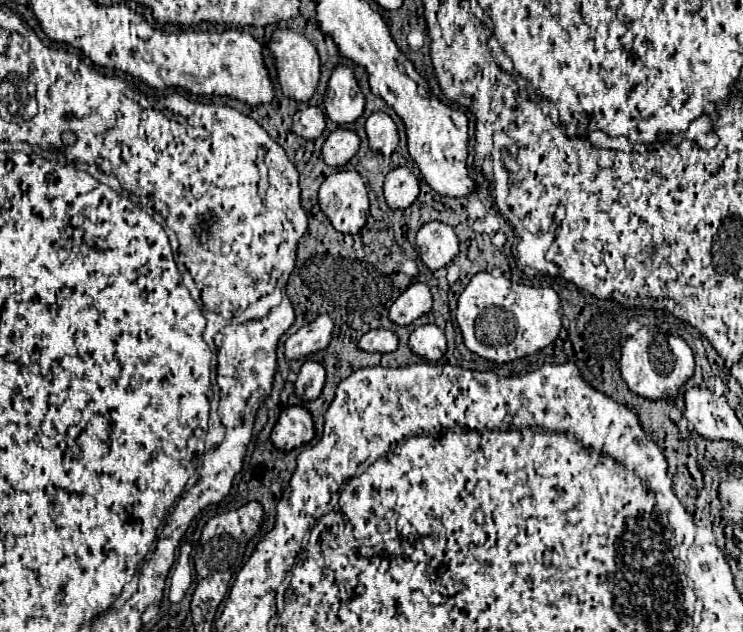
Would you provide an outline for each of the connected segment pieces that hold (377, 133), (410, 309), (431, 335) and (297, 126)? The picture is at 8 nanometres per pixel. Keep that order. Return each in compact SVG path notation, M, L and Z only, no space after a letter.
M373 113L365 123L365 131L369 131L369 149L373 153L389 157L395 151L399 143L397 125L387 113Z
M413 283L389 307L389 321L395 325L409 325L431 309L431 293L425 283Z
M421 325L409 337L409 349L419 355L427 357L429 361L439 361L447 351L445 333L437 325Z
M303 107L293 115L293 131L303 139L317 139L325 129L325 115L319 107Z

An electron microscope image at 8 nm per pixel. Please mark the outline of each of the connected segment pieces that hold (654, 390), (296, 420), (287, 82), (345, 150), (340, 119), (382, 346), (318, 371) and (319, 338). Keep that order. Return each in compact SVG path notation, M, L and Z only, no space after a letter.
M641 327L621 349L621 377L627 383L629 391L649 399L649 401L669 401L675 399L679 389L693 375L693 351L689 345L675 335L665 335L655 327Z
M287 407L281 411L273 431L271 441L279 451L291 451L309 443L315 435L311 413L305 407Z
M277 29L269 39L269 51L275 59L277 81L281 85L283 95L293 97L295 101L309 101L317 89L319 71L321 71L319 55L317 55L317 49L313 47L313 43L291 29Z
M335 129L323 143L321 155L329 167L343 167L359 151L359 137L349 129Z
M345 65L335 67L329 83L327 83L327 97L325 97L325 113L327 117L337 123L353 123L363 113L363 93L353 77L353 71Z
M371 329L359 339L357 347L369 353L391 353L397 349L397 335L387 329Z
M305 361L301 371L297 373L297 381L295 381L295 393L303 399L303 401L313 401L321 395L325 383L325 369L321 363L317 361Z
M319 315L313 323L301 327L295 335L285 341L285 357L301 359L323 351L333 335L333 321L329 315Z

